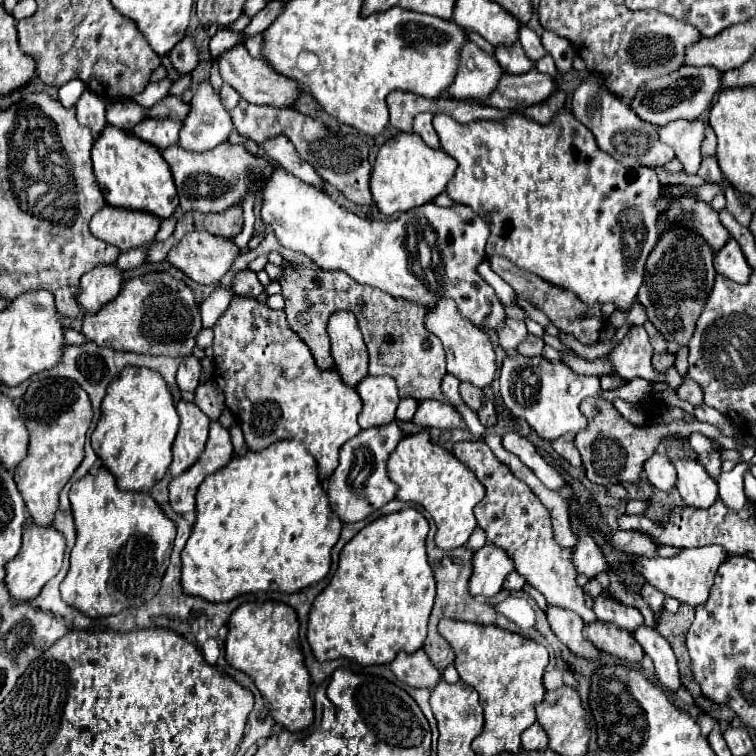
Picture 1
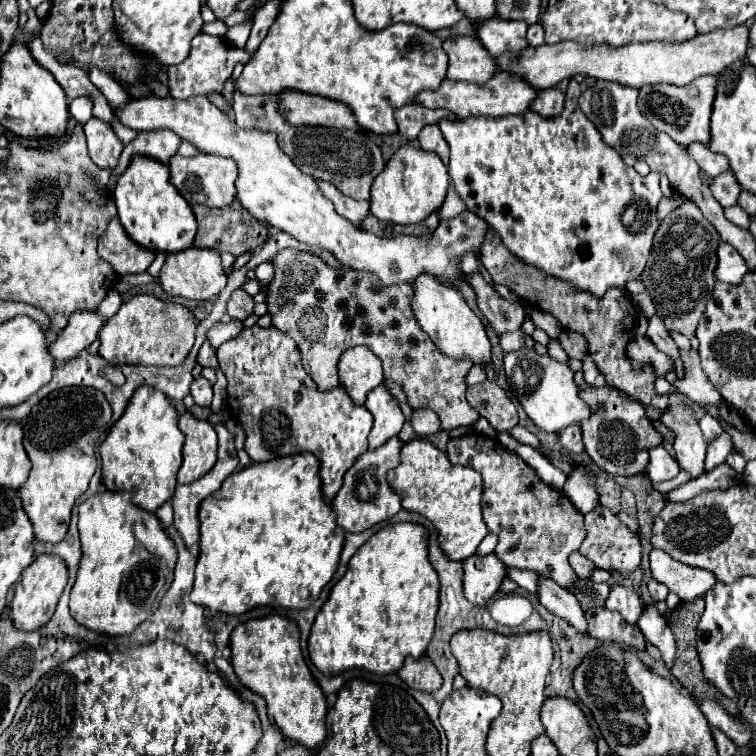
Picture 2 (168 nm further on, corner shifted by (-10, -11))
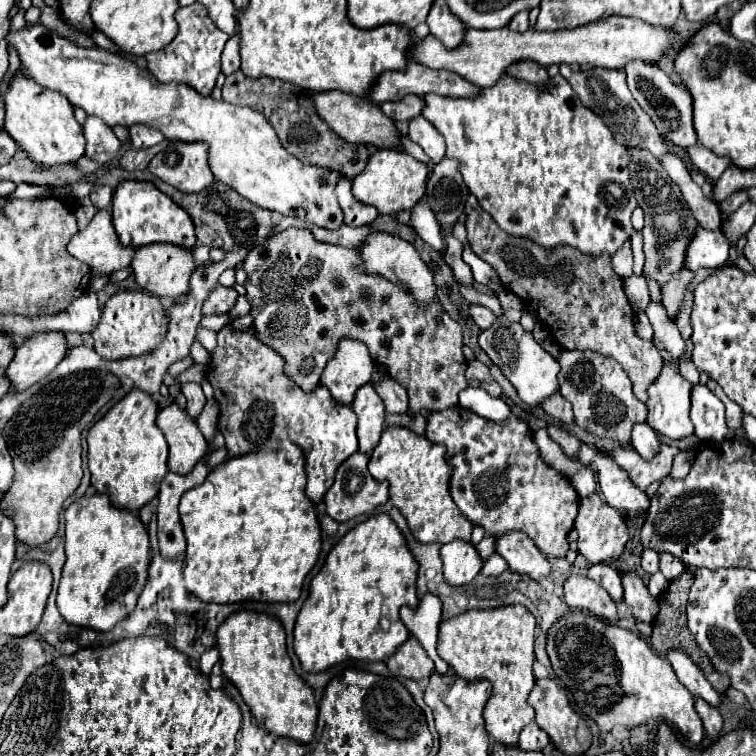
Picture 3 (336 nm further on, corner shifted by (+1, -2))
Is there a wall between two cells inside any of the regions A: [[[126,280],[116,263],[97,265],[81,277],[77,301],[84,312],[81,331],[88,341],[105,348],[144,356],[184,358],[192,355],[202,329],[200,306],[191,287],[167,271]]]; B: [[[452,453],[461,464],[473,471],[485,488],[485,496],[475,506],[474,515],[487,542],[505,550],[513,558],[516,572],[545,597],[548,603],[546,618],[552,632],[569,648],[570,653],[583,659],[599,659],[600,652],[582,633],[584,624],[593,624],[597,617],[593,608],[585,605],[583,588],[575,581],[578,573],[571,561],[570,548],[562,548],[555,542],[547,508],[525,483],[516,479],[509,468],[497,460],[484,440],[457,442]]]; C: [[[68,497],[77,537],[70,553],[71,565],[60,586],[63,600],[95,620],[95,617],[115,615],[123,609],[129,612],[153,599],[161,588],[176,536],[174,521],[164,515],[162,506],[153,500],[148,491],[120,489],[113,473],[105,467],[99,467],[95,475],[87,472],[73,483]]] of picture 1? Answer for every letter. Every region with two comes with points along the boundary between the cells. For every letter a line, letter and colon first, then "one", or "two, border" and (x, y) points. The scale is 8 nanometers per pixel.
A: two, border (126, 280), (119, 292), (96, 311), (84, 312)
B: two, border (548, 604), (560, 605), (571, 610), (579, 617), (583, 624)
C: one

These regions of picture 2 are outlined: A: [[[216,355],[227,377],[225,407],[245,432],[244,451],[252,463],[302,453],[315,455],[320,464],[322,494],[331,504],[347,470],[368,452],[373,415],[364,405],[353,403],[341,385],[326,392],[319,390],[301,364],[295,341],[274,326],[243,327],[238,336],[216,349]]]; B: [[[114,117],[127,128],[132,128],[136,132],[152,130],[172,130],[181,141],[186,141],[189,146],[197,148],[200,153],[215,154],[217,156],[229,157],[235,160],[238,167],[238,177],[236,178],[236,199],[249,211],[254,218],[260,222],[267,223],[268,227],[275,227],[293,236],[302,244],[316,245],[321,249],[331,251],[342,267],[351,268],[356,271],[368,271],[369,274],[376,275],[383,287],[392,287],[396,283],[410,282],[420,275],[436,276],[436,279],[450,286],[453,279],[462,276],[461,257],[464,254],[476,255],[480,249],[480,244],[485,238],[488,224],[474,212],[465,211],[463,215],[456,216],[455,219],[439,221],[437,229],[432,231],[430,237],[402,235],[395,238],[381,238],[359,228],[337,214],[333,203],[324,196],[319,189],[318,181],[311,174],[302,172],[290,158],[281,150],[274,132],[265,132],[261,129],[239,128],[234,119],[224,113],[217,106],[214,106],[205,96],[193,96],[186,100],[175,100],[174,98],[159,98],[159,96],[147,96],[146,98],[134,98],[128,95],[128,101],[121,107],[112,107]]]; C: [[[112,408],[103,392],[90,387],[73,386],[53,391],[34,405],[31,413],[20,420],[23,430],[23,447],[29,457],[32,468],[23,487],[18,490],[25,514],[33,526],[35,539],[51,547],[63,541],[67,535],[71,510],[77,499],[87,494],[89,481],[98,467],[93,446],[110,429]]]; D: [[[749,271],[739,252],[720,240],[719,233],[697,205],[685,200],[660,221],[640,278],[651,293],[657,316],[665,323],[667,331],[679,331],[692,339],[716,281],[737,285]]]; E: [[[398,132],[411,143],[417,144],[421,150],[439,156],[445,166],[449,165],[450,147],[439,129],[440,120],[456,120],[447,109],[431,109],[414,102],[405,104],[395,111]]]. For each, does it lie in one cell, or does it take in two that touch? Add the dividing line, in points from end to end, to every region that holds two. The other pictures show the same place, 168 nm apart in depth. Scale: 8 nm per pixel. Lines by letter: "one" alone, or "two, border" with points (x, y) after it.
A: one
B: one
C: one
D: two, border (721, 241), (716, 247), (716, 266), (713, 273), (716, 280)
E: two, border (437, 124), (427, 124), (419, 132), (416, 142)

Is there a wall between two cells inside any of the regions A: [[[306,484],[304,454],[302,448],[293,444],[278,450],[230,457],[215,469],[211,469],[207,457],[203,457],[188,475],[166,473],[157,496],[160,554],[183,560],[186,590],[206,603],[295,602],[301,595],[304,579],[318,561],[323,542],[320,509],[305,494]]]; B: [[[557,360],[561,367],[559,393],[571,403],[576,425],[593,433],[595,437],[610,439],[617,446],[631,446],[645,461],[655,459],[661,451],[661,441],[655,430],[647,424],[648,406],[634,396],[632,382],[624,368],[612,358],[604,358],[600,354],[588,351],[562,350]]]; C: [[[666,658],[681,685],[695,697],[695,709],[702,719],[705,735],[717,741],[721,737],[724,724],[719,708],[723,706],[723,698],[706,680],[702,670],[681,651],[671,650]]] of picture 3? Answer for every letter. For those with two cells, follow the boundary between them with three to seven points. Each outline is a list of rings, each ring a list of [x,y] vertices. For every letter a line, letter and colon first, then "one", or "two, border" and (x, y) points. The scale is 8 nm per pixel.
A: two, border (211, 469), (200, 484), (190, 488), (179, 498), (178, 513), (186, 543), (184, 559)
B: two, border (646, 423), (638, 422), (631, 429), (631, 445)
C: two, border (695, 698), (701, 697), (718, 710)

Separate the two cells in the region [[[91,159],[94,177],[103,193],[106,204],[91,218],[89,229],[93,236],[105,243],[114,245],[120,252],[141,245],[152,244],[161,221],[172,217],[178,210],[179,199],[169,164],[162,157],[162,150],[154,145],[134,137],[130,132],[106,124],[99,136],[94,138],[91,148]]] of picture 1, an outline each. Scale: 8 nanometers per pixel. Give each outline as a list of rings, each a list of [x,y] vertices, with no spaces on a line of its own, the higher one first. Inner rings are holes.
[[[106,124],[99,136],[94,138],[91,148],[91,159],[94,177],[103,193],[106,204],[153,213],[162,220],[172,217],[178,210],[179,199],[169,164],[162,157],[162,150],[154,145],[134,137],[130,132]]]
[[[105,204],[91,218],[89,229],[97,239],[125,252],[140,248],[141,245],[152,244],[161,221],[161,218],[147,211]]]

